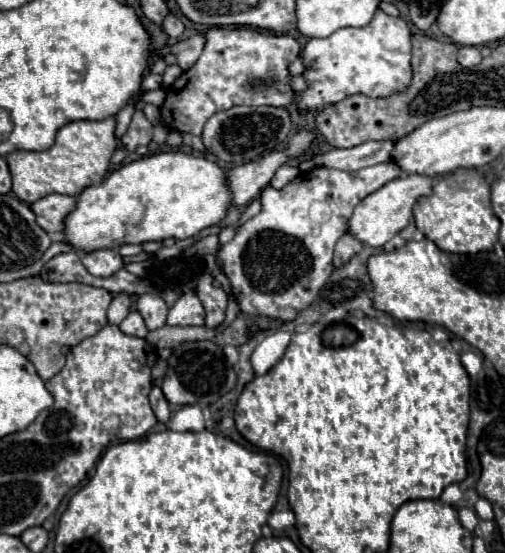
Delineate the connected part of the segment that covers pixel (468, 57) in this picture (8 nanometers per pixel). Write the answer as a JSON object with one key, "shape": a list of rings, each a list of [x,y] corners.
{"shape":[[[461,47],[459,49],[459,63],[463,67],[473,67],[473,65],[479,65],[481,61],[481,53],[477,47]]]}

